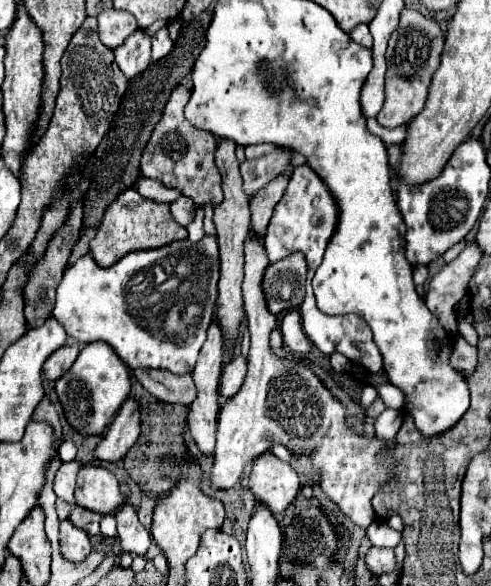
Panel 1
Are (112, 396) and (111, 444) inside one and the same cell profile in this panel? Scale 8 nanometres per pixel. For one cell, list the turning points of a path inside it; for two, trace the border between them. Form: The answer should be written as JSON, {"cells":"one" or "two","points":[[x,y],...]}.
{"cells":"two","points":[[103,436],[107,433],[108,427],[115,419],[122,403],[129,397]]}

